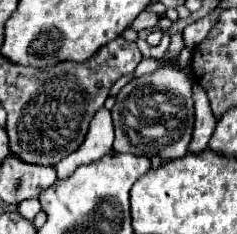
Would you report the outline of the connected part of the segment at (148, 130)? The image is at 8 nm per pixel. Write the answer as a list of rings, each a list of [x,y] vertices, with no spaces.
[[[172,67],[138,77],[120,89],[110,113],[116,131],[114,151],[146,157],[160,155],[164,159],[182,157],[188,153],[188,143],[192,139],[194,127],[192,79],[186,75],[186,71]]]

